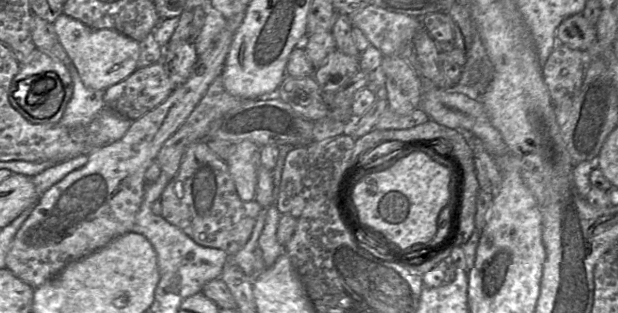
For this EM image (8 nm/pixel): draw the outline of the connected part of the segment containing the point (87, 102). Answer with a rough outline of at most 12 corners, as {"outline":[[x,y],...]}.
{"outline":[[72,62],[73,93],[59,123],[86,127],[104,108],[104,90],[86,87]]}

